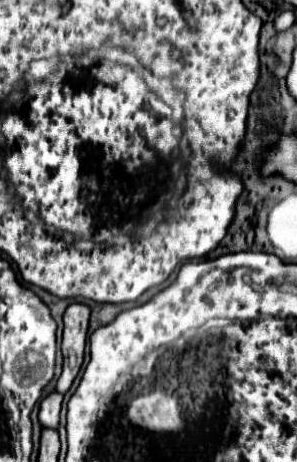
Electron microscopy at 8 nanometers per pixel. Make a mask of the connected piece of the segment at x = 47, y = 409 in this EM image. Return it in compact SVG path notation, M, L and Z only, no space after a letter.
M51 392L51 394L41 402L39 422L41 422L43 428L53 428L53 430L57 430L57 426L59 426L61 402L63 402L63 396L61 396L59 392Z

